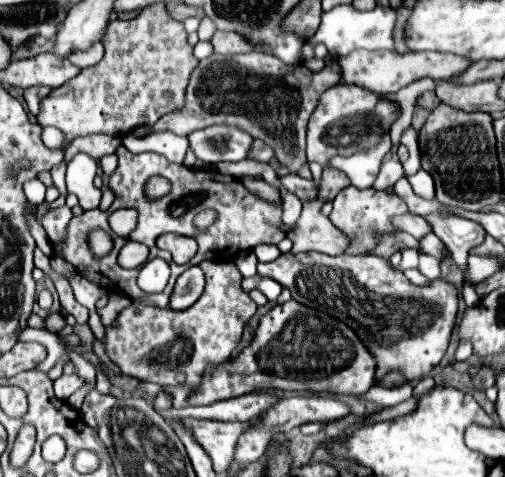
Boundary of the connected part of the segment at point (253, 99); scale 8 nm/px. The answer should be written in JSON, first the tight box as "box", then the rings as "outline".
{"box":[153,52,341,174],"outline":[[[263,52],[235,56],[211,54],[193,70],[183,108],[165,114],[157,126],[153,126],[153,132],[173,130],[179,136],[187,136],[193,130],[211,124],[235,124],[245,132],[251,132],[251,136],[265,140],[275,150],[275,158],[295,174],[305,164],[307,120],[315,110],[319,96],[339,82],[341,70],[337,64],[335,68],[329,64],[319,72],[311,72],[303,64],[287,68],[287,64]]]}

